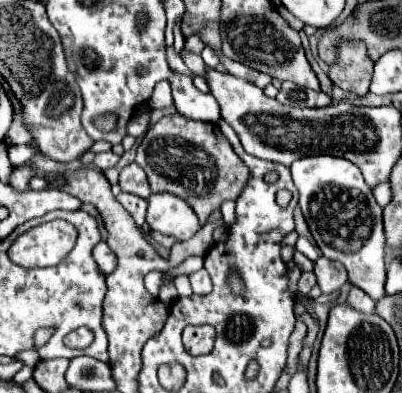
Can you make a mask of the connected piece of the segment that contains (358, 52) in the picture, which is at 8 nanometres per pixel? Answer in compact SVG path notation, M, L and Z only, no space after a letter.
M339 42L337 62L329 68L333 86L339 86L357 96L369 92L369 78L373 74L373 60L369 60L363 42Z

